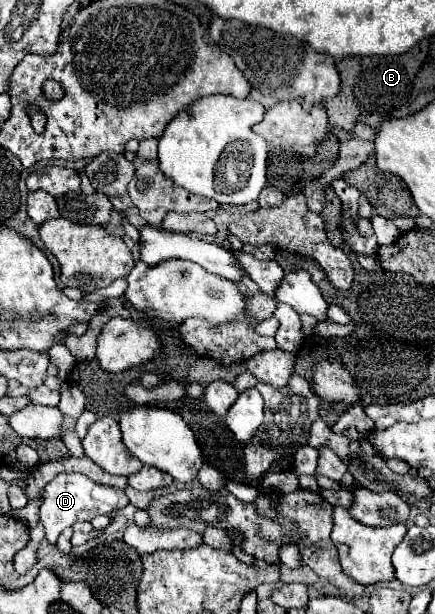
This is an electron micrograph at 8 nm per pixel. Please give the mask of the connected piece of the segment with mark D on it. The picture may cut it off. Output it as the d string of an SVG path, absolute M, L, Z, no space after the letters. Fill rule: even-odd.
M59 473L53 481L47 483L45 493L43 493L43 503L41 503L41 523L47 533L47 541L55 543L59 533L67 527L71 527L77 521L91 521L97 515L109 515L111 511L123 509L129 503L125 491L109 487L109 485L99 485L85 477L83 473ZM67 477L77 477L73 481L67 481Z

